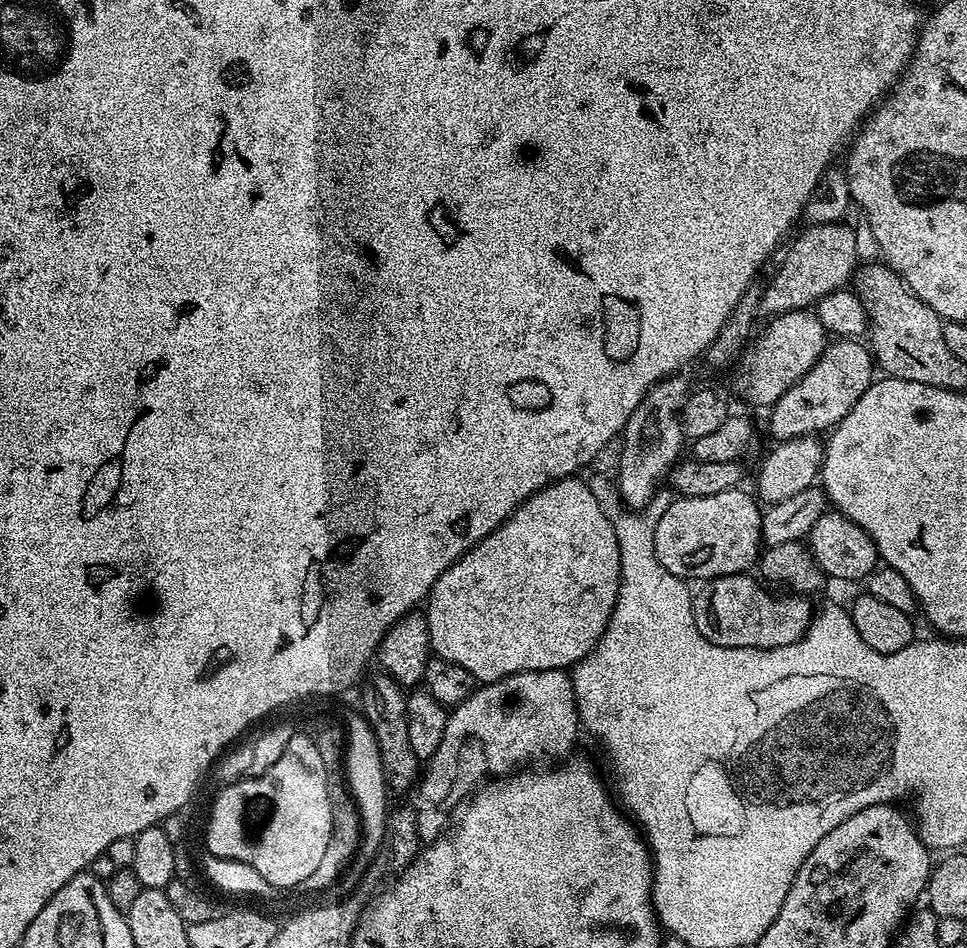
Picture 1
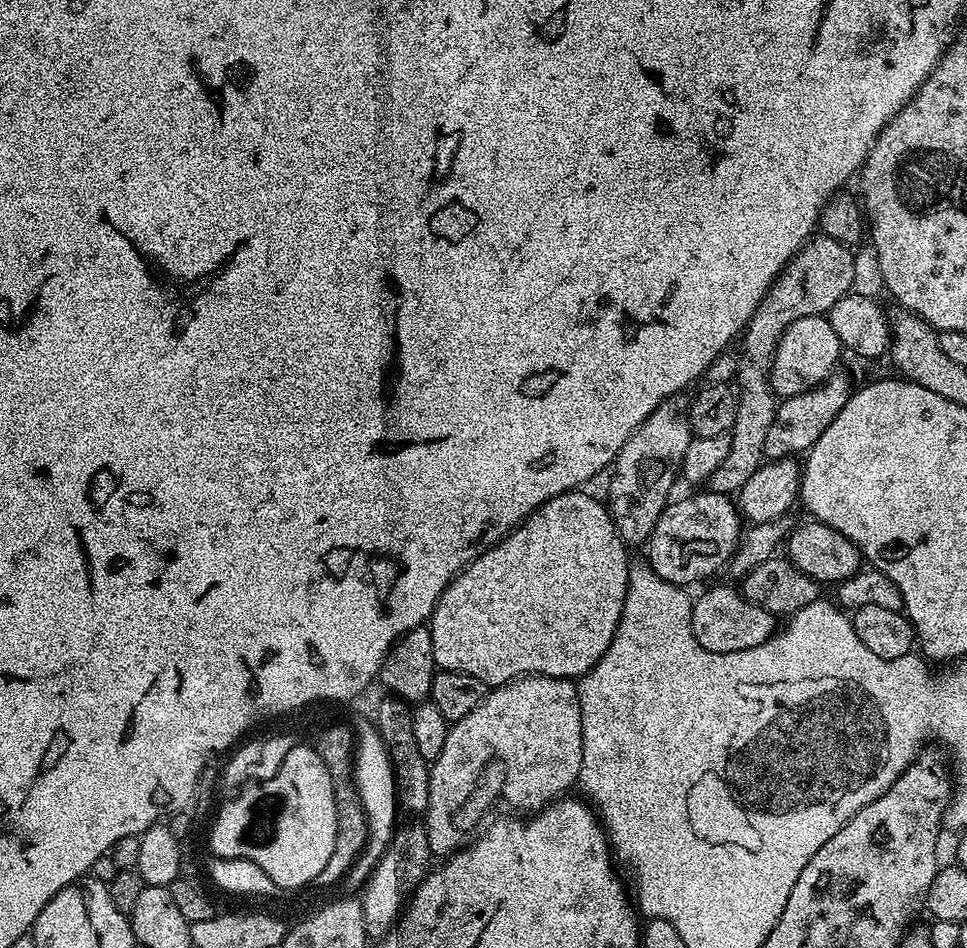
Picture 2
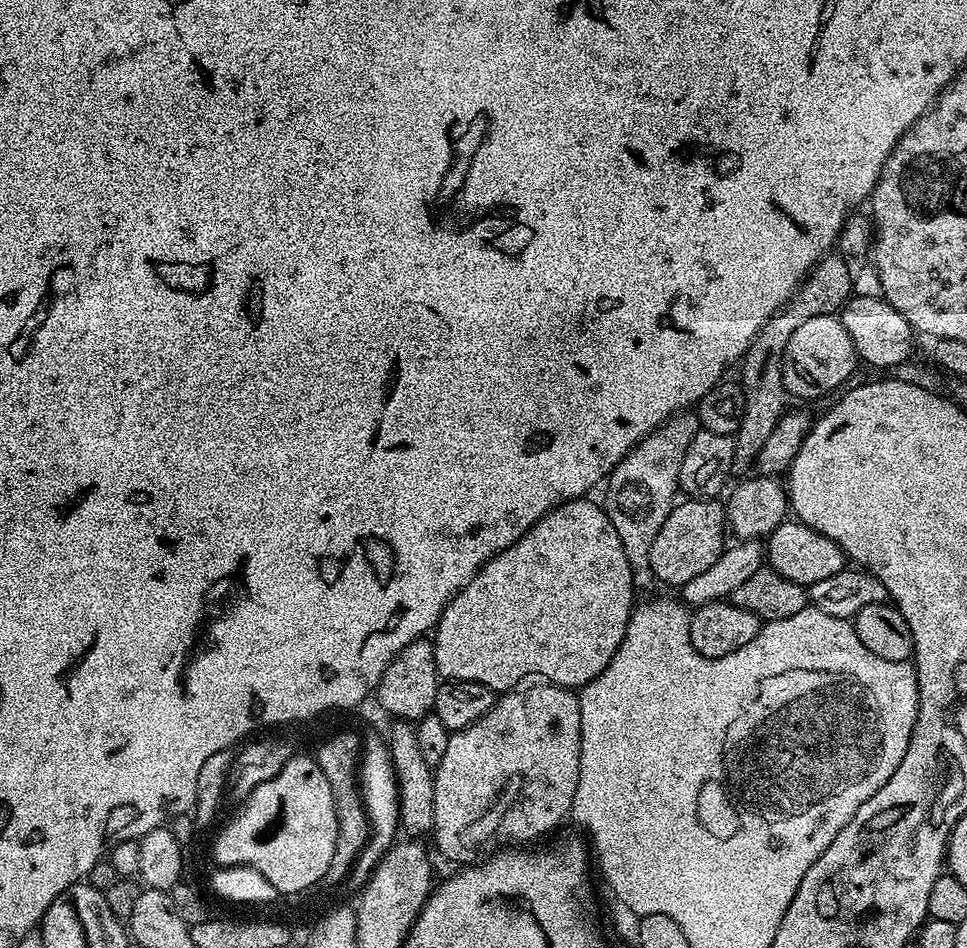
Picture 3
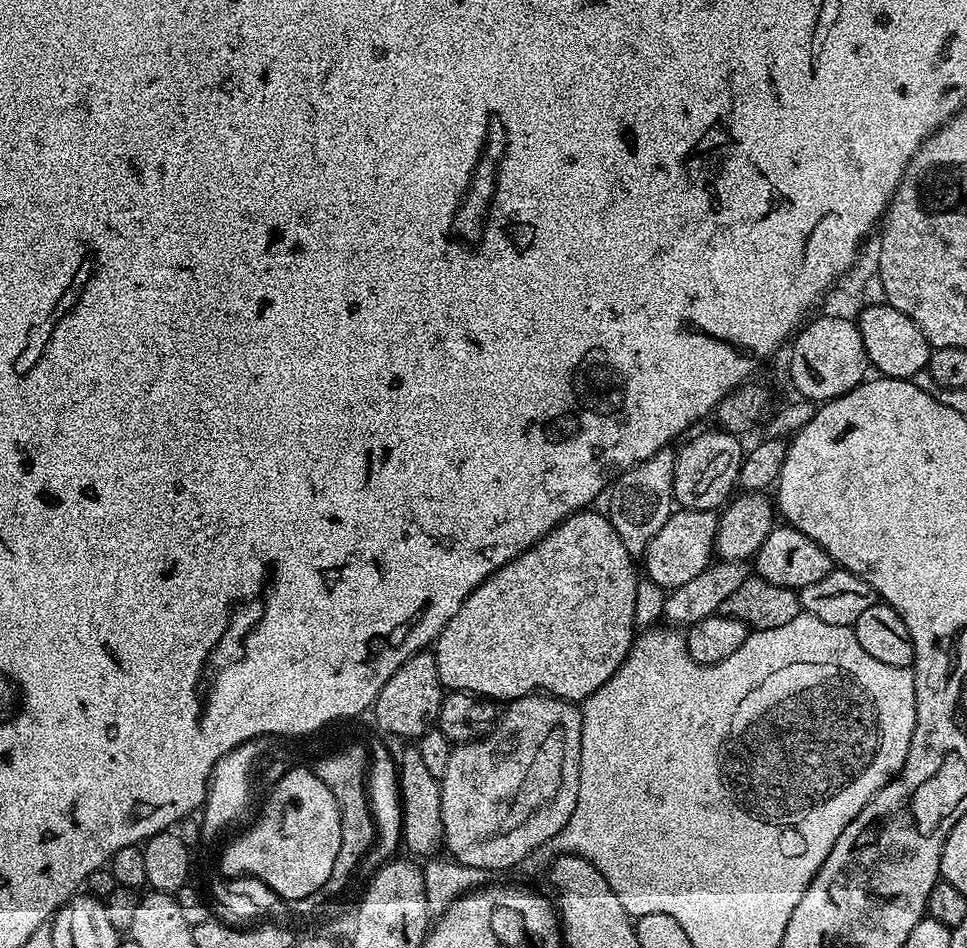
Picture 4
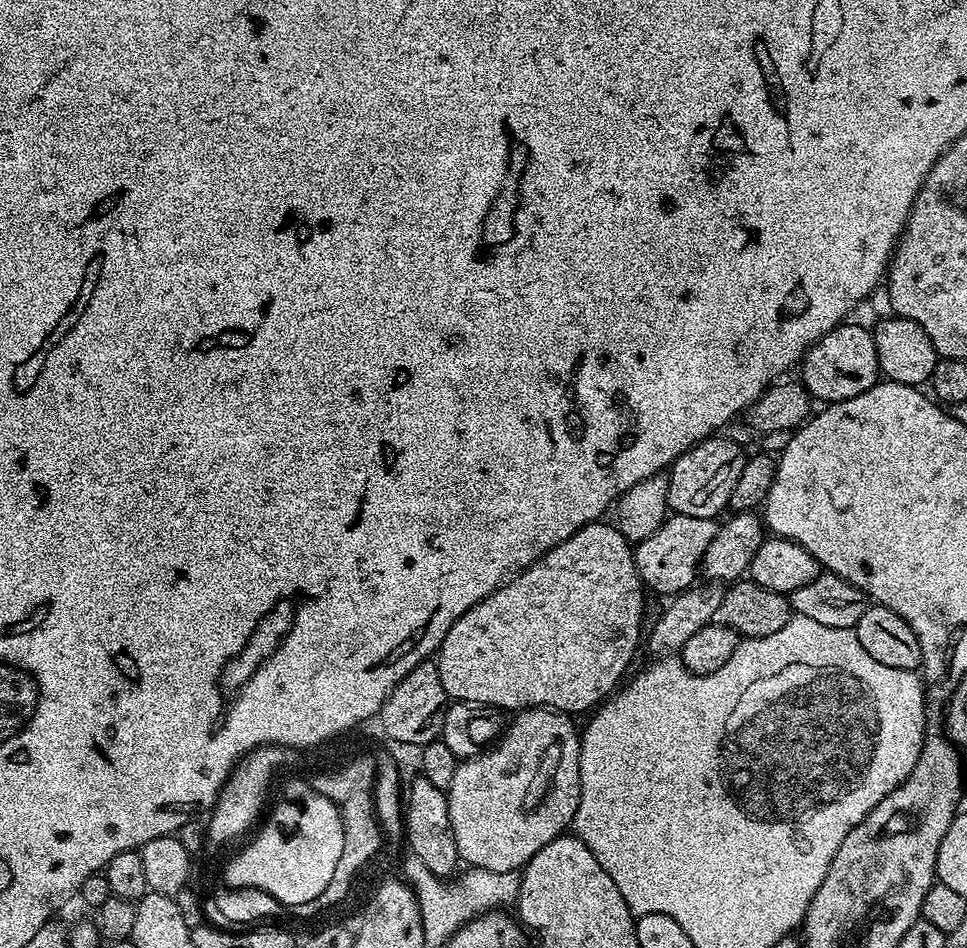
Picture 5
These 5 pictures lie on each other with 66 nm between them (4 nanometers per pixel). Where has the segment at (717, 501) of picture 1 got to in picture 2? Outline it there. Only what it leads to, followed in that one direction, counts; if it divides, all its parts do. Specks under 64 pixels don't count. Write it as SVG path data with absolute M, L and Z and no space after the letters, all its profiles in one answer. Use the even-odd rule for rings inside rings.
M700 490L697 496L688 496L685 500L673 499L661 512L652 533L646 541L648 556L646 562L655 572L666 582L689 586L695 580L704 580L707 576L715 574L719 568L723 569L736 553L737 546L740 545L742 537L742 517L740 509L734 503L731 495L723 492L713 492L711 490Z

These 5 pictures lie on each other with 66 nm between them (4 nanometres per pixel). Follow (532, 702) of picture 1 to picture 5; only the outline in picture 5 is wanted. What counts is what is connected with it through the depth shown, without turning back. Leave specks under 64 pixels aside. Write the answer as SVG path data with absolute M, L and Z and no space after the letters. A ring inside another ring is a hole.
M528 708L519 711L512 723L505 729L504 735L486 751L470 760L457 763L454 779L446 789L447 805L450 811L451 830L454 831L455 845L458 846L461 861L469 867L492 870L494 872L506 872L520 870L527 864L529 858L538 852L544 845L548 845L554 837L561 835L572 823L576 816L578 802L581 796L580 774L580 732L578 726L572 722L573 717L565 712L557 712L548 708Z

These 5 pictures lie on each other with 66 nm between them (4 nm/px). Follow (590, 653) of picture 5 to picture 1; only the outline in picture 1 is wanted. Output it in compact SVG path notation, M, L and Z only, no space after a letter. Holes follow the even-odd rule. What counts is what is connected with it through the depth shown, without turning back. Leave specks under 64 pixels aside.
M567 476L564 480L555 480L538 490L528 500L523 500L515 510L508 515L499 526L486 538L482 538L462 558L453 562L444 573L434 582L428 591L426 601L426 615L430 626L430 642L435 655L443 660L454 662L470 670L470 674L477 682L493 683L504 676L514 675L522 671L544 671L571 669L582 658L592 652L592 647L600 641L602 634L608 628L612 617L612 607L616 605L616 595L620 585L620 551L618 538L614 534L614 526L610 522L608 513L598 506L598 498L594 498L591 483L580 481L576 476Z

